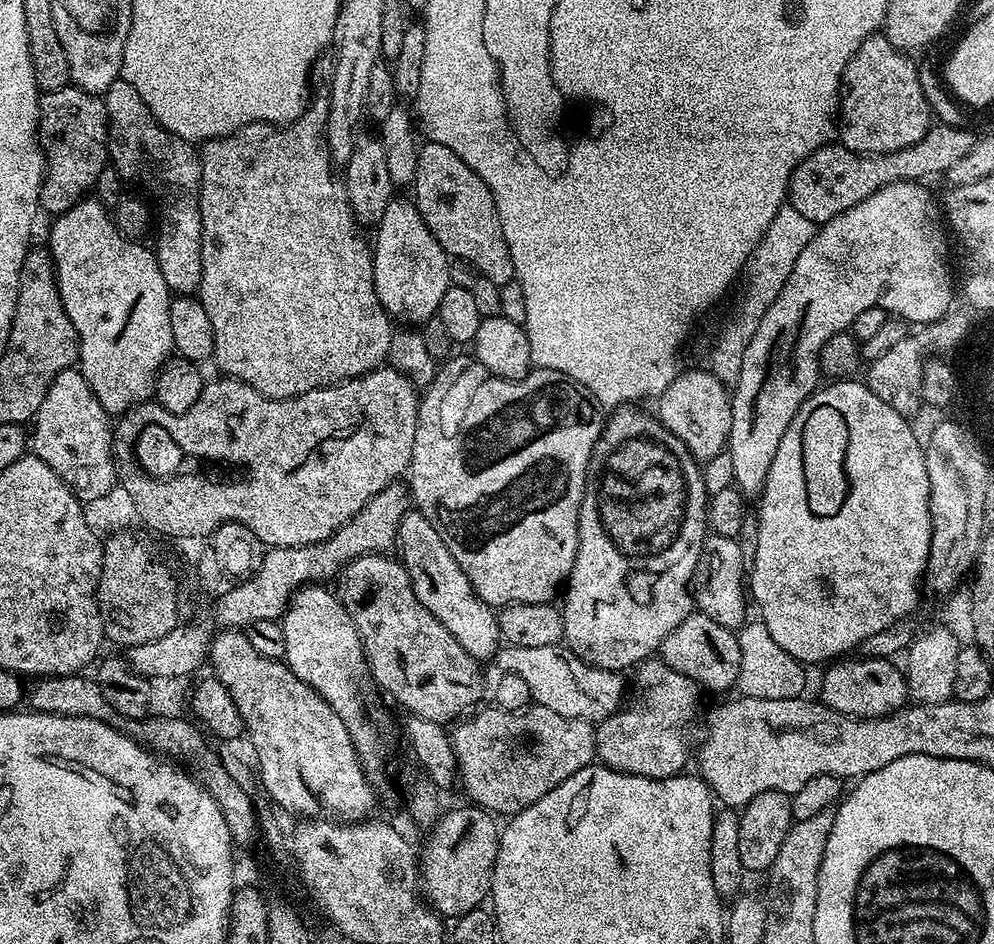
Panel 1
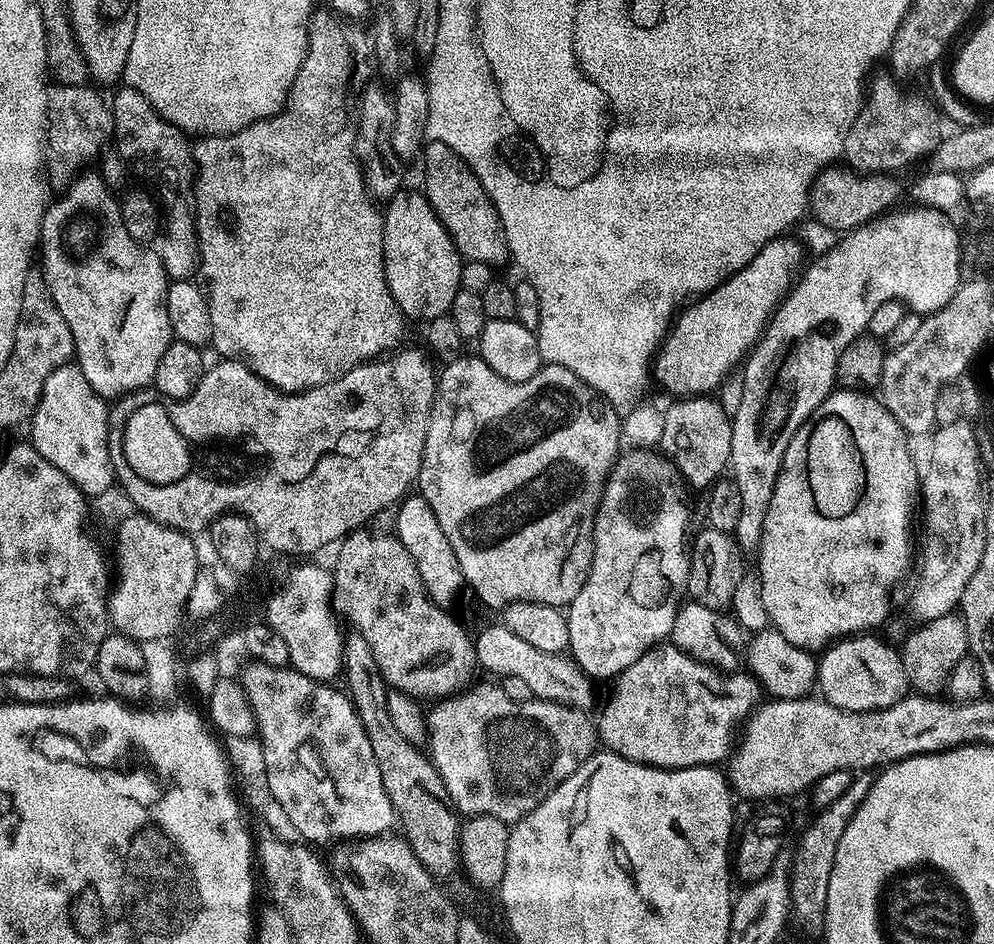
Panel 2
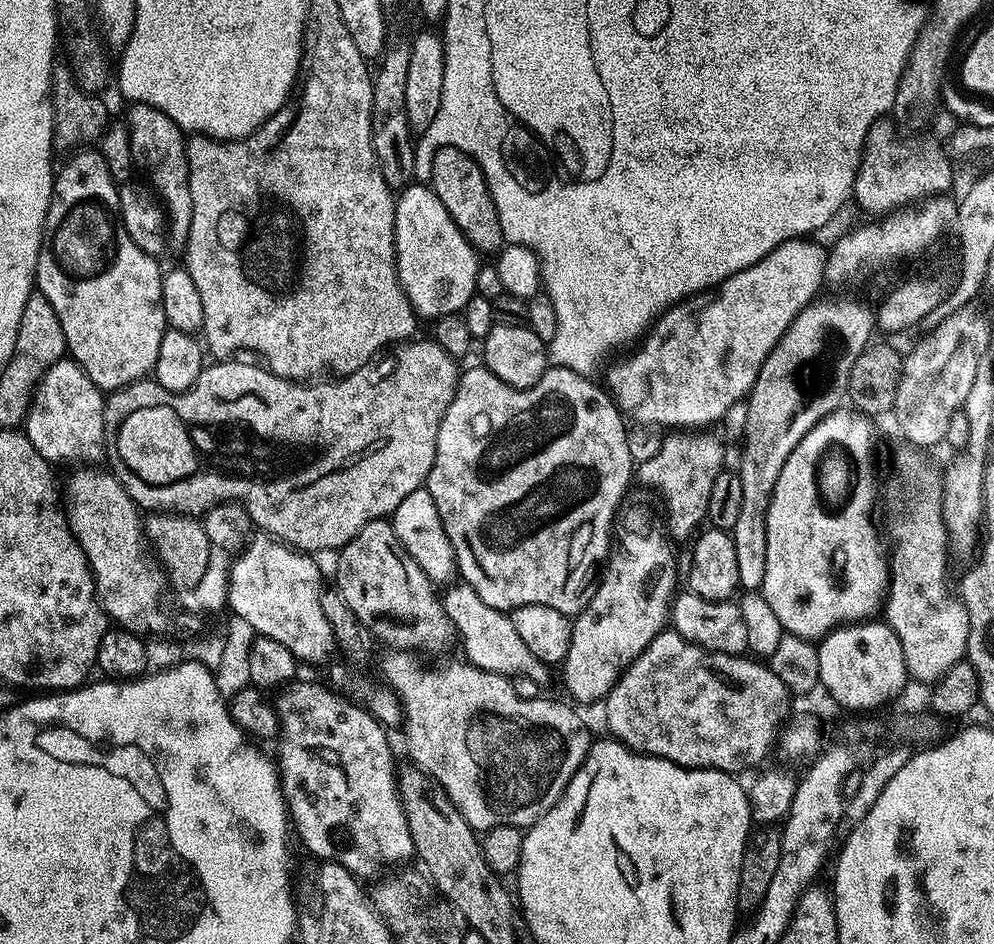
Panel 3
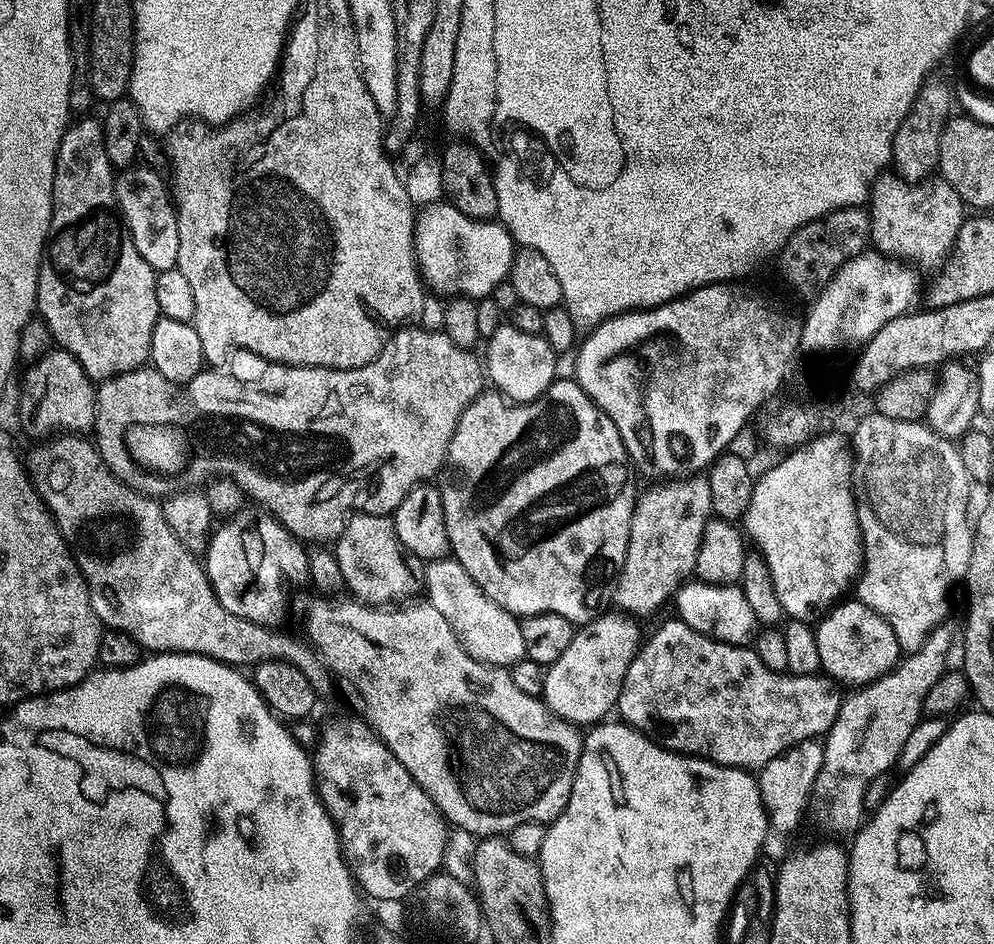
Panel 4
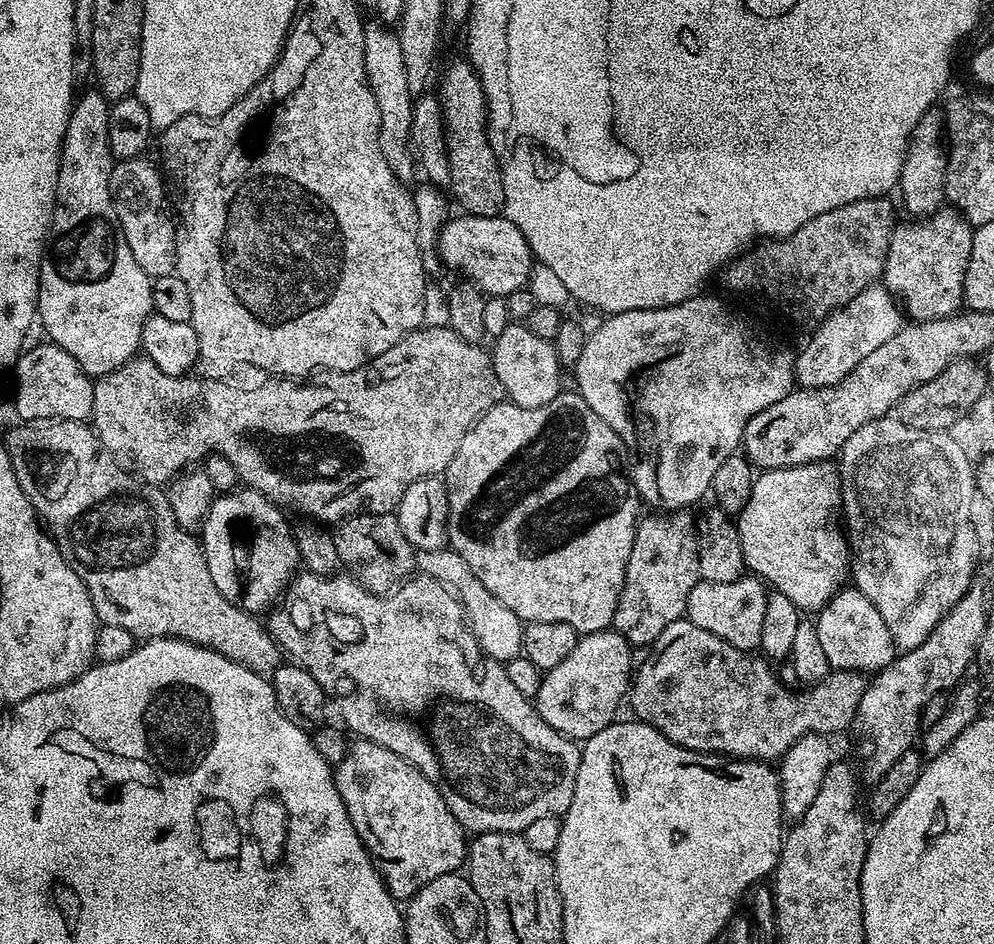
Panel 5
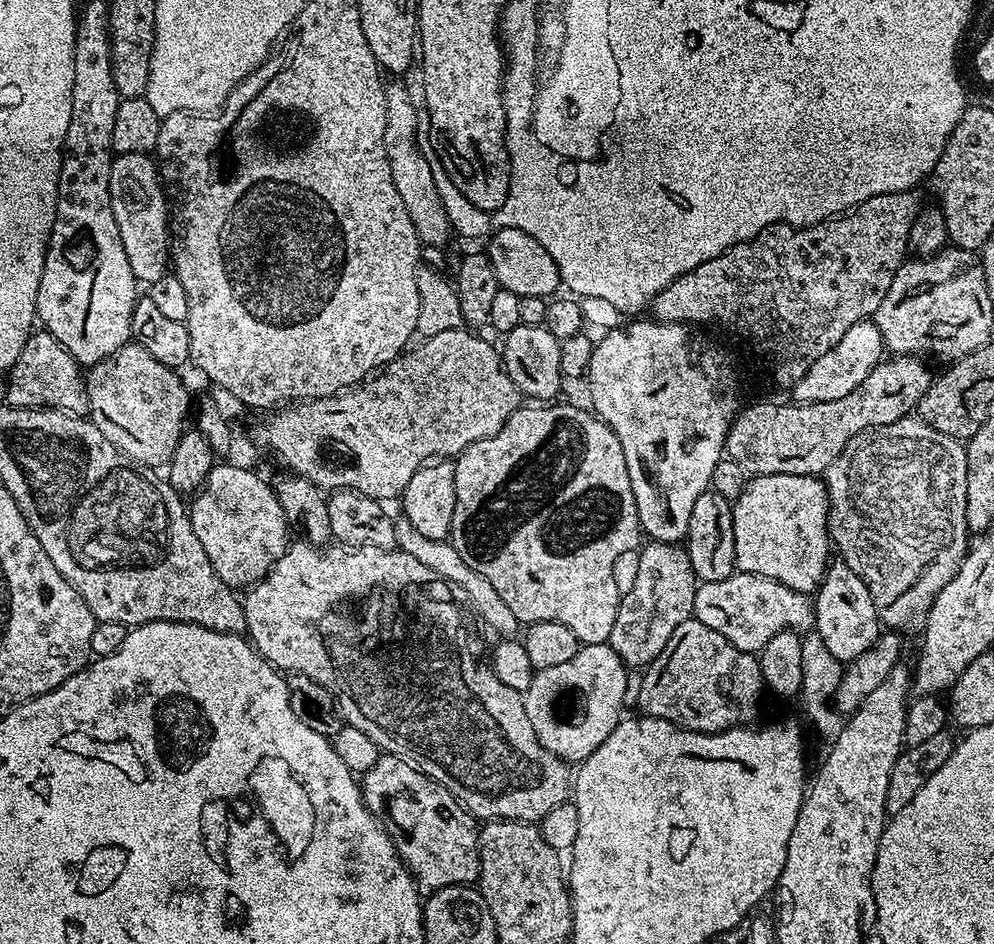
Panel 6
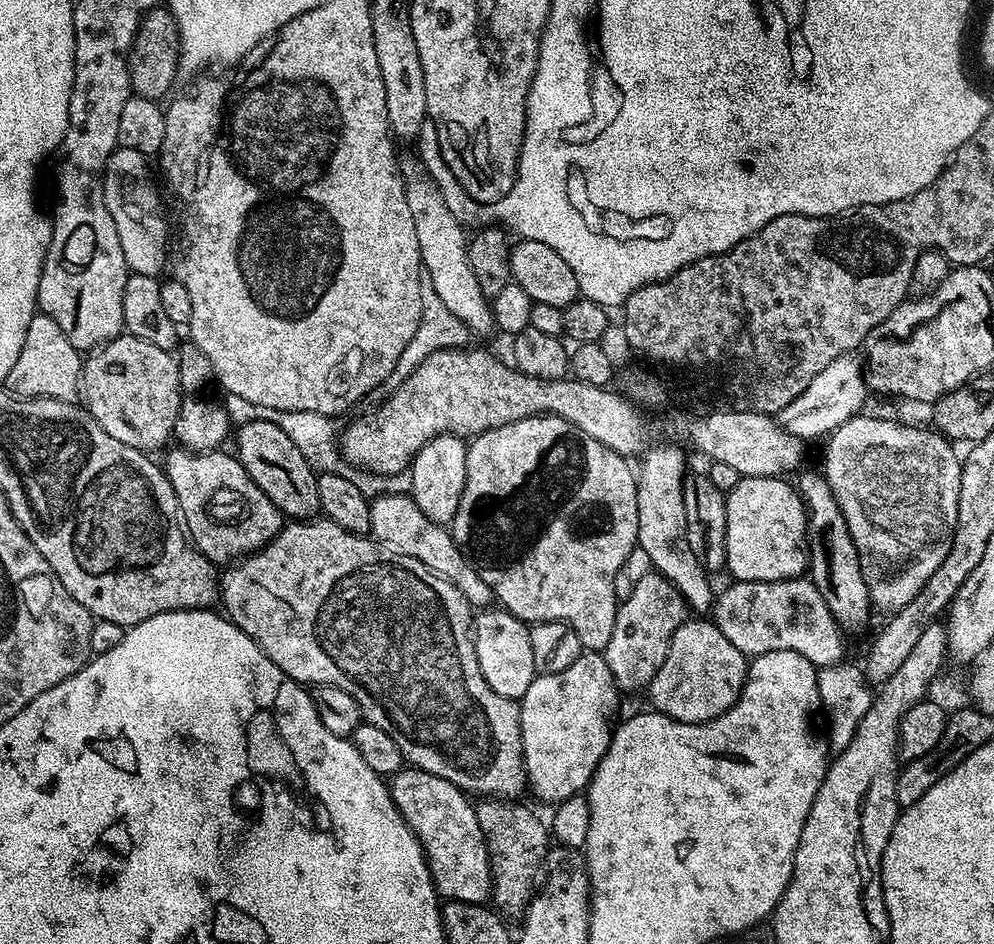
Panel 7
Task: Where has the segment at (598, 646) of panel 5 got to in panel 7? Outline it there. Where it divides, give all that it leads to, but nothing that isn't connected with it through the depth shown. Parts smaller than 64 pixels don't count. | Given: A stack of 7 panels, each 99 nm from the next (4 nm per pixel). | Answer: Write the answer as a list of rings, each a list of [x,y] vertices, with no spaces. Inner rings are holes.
[[[585,651],[573,664],[566,666],[566,670],[562,670],[558,674],[537,675],[530,686],[530,690],[526,690],[526,694],[520,697],[518,703],[520,706],[520,737],[524,751],[524,770],[528,773],[530,792],[533,792],[538,799],[545,800],[548,806],[555,806],[562,803],[566,798],[581,795],[587,789],[588,783],[592,781],[592,775],[596,773],[598,762],[602,762],[602,758],[608,749],[608,743],[612,740],[614,724],[611,724],[611,720],[612,711],[616,708],[616,696],[618,697],[618,689],[610,674],[610,668],[606,666],[603,655],[598,652]]]

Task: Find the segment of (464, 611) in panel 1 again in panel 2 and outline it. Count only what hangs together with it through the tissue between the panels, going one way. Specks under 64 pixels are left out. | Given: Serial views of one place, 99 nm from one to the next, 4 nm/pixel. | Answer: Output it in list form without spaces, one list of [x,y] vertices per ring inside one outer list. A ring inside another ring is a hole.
[[[409,494],[400,501],[395,512],[394,535],[402,542],[402,546],[406,546],[410,558],[414,558],[414,566],[422,578],[422,586],[426,586],[428,597],[440,608],[451,609],[460,588],[465,587],[464,575],[458,566],[458,558],[454,558],[454,546],[450,546],[450,538],[442,534],[442,526],[438,526],[438,518],[434,518],[434,510],[430,510],[430,502],[426,502],[426,498],[419,494]]]

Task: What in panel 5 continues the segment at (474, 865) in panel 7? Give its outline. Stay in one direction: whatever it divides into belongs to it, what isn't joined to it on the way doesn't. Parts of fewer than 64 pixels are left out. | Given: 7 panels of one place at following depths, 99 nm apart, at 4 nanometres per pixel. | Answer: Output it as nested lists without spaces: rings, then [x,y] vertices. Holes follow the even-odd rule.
[[[356,738],[351,741],[345,757],[335,765],[334,775],[336,789],[346,806],[346,814],[350,814],[350,822],[354,822],[358,838],[364,843],[364,849],[372,857],[380,877],[397,902],[409,901],[422,890],[424,884],[465,867],[470,847],[469,841],[464,841],[466,830],[458,818],[450,814],[450,806],[446,806],[442,794],[413,764],[407,764],[401,756],[386,750],[386,746]]]

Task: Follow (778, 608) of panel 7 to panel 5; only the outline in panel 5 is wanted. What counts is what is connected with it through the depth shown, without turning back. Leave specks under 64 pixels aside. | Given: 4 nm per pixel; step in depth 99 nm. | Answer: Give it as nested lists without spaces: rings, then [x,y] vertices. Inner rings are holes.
[[[745,574],[734,582],[706,582],[700,580],[690,590],[686,618],[702,630],[710,630],[718,638],[730,642],[730,646],[745,650],[761,647],[764,638],[764,619],[768,605],[765,585],[755,575]]]

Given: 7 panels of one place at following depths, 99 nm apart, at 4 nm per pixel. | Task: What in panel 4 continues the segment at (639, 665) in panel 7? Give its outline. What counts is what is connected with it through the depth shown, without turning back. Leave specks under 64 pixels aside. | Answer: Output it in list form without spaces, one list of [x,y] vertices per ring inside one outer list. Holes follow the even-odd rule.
[[[688,474],[667,482],[639,493],[630,522],[626,558],[614,580],[615,607],[638,618],[658,611],[667,600],[669,603],[681,584],[695,573],[698,546],[702,546],[702,534],[712,516],[707,475]]]

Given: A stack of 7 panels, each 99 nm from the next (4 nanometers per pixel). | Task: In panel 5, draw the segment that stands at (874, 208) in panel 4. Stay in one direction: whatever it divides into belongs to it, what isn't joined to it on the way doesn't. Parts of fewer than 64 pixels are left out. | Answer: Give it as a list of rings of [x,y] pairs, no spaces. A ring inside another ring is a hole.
[[[948,206],[923,222],[908,223],[912,224],[897,223],[892,229],[888,257],[884,260],[883,287],[896,297],[913,321],[956,315],[962,308],[964,275],[972,258],[973,225]]]

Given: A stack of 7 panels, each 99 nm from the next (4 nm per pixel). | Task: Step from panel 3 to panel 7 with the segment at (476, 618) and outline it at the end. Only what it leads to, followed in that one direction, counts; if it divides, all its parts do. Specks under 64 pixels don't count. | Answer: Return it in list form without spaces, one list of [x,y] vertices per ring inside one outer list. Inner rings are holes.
[[[411,495],[380,496],[377,500],[373,499],[370,504],[370,536],[376,543],[383,544],[385,548],[398,554],[418,558],[422,566],[437,572],[442,579],[454,585],[467,598],[473,609],[484,610],[491,605],[488,603],[493,603],[490,586],[482,582],[472,563],[462,554],[462,550],[454,542],[451,531],[443,524],[430,522],[430,518],[426,518],[426,514],[418,510]]]

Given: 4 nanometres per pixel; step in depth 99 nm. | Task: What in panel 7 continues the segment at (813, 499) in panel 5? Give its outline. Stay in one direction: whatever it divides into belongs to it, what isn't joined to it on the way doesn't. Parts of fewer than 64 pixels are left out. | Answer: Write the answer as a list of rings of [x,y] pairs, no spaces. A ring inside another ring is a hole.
[[[745,476],[726,494],[724,568],[733,581],[772,584],[776,580],[795,580],[809,571],[808,513],[799,491],[786,481],[774,476]]]

